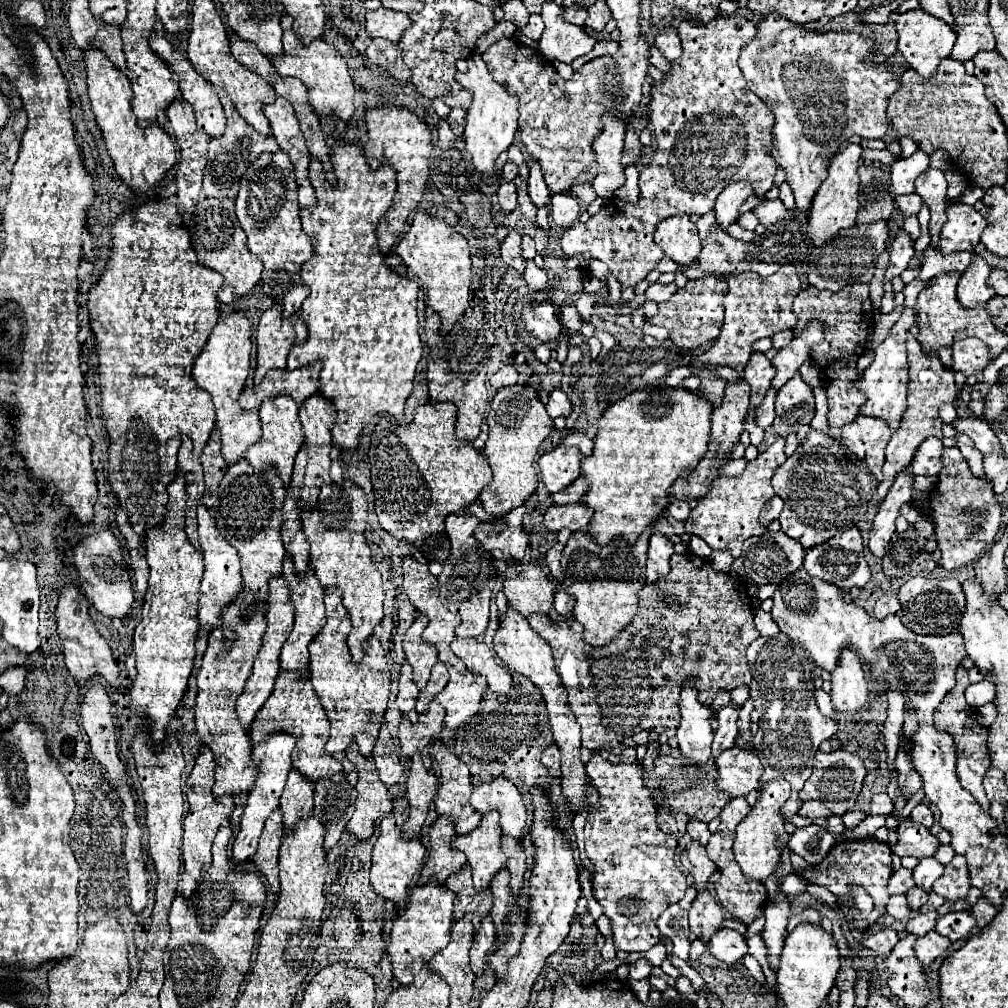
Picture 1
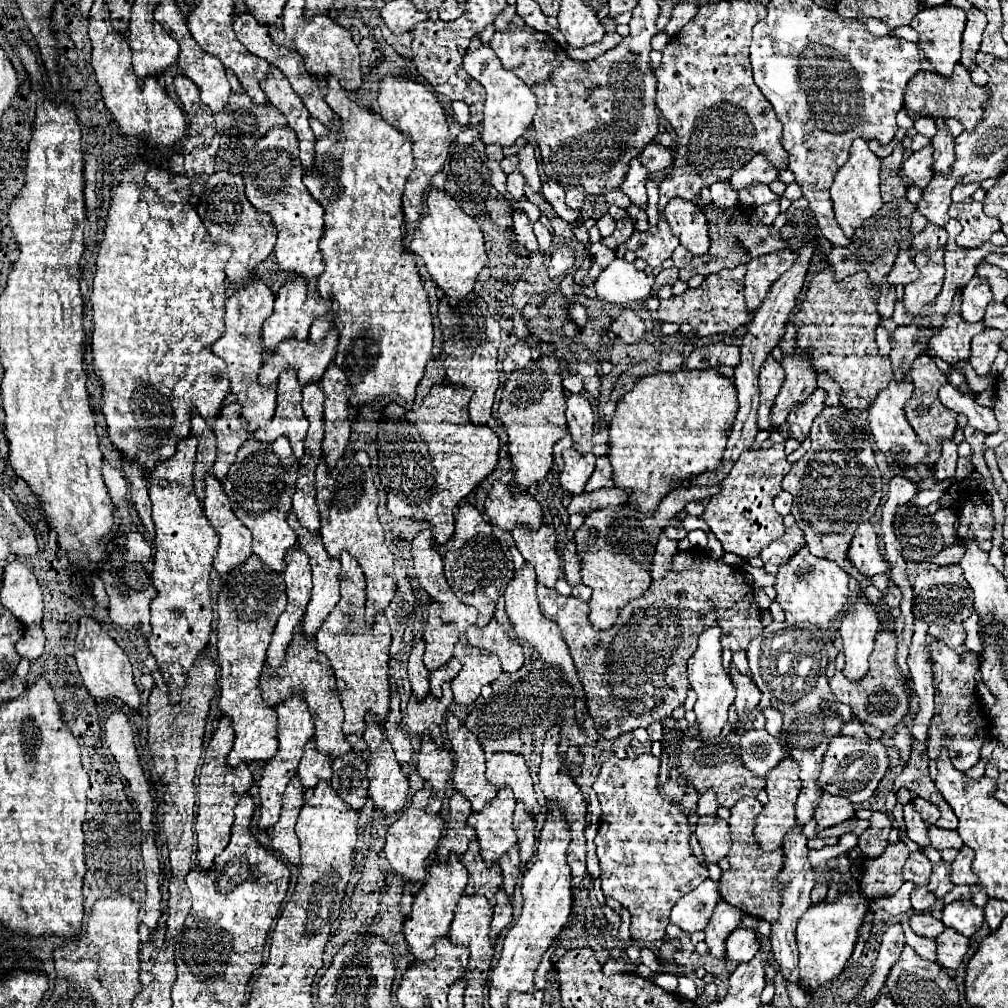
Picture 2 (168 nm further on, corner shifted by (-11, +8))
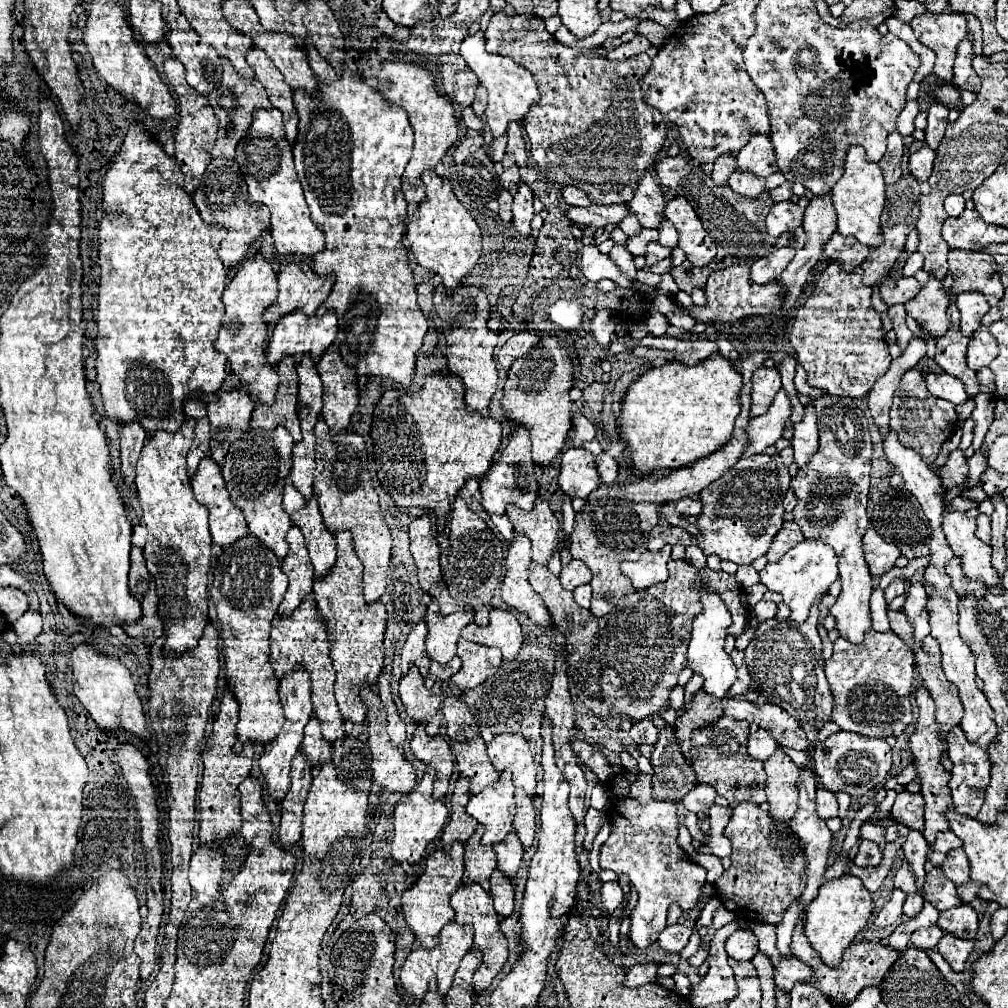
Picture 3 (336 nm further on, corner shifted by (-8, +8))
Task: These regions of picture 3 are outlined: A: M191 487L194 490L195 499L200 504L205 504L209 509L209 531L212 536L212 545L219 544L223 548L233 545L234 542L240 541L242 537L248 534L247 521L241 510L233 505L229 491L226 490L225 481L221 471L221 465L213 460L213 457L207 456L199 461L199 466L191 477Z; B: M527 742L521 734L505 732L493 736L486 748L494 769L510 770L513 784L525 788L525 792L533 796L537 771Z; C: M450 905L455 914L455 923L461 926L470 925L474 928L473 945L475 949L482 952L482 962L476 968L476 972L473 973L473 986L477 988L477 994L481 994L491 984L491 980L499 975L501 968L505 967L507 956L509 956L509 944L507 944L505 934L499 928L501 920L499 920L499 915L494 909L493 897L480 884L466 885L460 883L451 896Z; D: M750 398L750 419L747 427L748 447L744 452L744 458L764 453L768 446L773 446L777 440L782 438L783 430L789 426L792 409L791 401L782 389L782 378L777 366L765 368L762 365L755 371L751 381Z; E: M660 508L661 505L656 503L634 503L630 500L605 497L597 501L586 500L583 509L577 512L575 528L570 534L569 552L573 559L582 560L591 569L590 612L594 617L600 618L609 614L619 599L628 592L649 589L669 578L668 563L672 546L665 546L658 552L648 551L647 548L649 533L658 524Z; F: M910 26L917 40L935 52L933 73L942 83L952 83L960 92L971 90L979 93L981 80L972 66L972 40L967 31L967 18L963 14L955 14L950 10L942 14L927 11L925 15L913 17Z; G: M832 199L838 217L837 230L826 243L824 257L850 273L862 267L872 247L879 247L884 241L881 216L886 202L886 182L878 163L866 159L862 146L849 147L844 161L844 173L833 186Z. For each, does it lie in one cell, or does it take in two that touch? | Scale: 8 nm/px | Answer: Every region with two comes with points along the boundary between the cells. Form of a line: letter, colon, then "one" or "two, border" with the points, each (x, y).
A: one
B: one
C: one
D: two, border (782, 389), (774, 396), (762, 414), (750, 419)
E: two, border (647, 551), (645, 550), (635, 560), (624, 560), (619, 565), (631, 582), (634, 590)
F: two, border (968, 37), (956, 47), (952, 82)
G: two, border (835, 231), (844, 236), (852, 235), (871, 247)

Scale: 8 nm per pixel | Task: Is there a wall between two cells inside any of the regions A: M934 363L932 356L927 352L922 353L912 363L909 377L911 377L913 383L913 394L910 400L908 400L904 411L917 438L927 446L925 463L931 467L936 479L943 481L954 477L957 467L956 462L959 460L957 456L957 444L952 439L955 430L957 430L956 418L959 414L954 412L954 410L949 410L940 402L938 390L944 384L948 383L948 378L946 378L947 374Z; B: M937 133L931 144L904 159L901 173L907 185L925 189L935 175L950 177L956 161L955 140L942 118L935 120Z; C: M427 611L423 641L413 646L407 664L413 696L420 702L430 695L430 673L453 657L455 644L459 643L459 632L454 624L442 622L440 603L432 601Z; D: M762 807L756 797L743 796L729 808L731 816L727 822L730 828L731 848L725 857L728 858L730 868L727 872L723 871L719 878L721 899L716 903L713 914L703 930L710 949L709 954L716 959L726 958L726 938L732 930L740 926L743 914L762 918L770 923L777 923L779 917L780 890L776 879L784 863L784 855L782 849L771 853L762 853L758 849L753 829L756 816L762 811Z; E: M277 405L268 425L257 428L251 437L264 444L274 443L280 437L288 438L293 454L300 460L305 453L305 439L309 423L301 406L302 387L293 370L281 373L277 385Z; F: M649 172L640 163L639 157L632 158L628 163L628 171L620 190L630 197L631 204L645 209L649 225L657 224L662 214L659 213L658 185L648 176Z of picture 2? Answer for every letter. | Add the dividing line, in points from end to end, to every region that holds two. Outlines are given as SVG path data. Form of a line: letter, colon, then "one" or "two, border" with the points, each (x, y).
A: two, border (951, 439), (945, 438), (940, 443), (939, 455), (930, 466)
B: two, border (931, 142), (933, 149), (931, 170), (934, 175)
C: two, border (423, 640), (424, 652), (422, 660), (430, 672)
D: two, border (721, 899), (734, 905), (743, 913)
E: one
F: two, border (648, 176), (644, 185), (646, 191), (645, 209)

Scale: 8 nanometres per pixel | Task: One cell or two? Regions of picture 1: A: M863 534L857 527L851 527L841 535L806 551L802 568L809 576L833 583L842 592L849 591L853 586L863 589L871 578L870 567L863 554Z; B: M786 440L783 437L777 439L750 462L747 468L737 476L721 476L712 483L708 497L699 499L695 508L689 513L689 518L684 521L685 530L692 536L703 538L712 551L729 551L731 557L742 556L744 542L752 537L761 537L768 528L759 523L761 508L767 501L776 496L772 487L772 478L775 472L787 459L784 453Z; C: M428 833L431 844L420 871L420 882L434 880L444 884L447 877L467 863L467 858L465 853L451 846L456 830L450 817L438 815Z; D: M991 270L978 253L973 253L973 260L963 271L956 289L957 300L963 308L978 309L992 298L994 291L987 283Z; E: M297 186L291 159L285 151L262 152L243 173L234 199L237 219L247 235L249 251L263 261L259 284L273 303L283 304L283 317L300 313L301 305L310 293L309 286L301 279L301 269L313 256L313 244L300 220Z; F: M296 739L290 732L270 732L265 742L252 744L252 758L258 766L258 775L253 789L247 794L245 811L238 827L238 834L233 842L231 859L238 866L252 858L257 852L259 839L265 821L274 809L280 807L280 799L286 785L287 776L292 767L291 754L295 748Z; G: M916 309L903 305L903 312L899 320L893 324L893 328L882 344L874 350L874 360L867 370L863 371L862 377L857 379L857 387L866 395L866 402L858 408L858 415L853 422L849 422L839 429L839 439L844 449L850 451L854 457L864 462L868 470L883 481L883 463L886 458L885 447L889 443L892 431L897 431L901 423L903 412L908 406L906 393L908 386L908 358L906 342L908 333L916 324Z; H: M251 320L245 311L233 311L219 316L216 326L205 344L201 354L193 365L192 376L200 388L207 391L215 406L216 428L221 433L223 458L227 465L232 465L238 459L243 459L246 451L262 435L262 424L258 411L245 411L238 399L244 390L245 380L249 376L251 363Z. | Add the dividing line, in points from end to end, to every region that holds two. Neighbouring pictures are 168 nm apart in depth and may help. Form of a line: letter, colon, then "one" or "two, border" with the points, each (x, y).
A: one
B: one
C: one
D: one
E: one
F: one
G: two, border (858, 415), (862, 414), (881, 419), (892, 430)
H: one

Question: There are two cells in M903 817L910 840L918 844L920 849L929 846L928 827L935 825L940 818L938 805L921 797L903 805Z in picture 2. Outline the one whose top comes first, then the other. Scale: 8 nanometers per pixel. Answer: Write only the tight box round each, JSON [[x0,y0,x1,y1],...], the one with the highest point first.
[[913,797,940,826],[903,800,929,849]]

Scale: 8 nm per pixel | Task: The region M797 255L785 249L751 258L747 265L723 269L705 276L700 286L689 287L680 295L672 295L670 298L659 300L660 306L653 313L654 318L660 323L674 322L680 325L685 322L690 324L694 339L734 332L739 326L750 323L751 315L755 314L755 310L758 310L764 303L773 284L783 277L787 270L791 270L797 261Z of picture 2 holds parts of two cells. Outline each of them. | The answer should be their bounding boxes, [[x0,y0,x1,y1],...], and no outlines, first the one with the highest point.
[[744,249,797,315],[653,265,751,339]]

